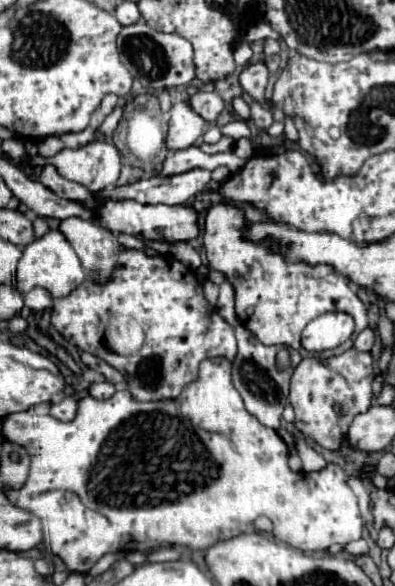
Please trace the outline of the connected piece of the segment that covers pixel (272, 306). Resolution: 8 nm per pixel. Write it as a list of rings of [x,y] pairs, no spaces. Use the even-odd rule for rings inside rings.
[[[217,202],[207,210],[205,216],[205,232],[203,232],[203,248],[209,260],[209,268],[219,270],[235,288],[235,310],[245,328],[249,328],[263,344],[289,346],[299,350],[305,358],[329,358],[349,350],[357,338],[357,334],[369,326],[367,308],[357,298],[357,294],[349,288],[349,280],[339,274],[333,266],[327,264],[305,264],[305,262],[287,262],[283,254],[283,246],[275,240],[253,242],[247,238],[249,220],[243,210],[231,202]],[[307,274],[331,274],[329,278],[317,278]],[[327,312],[349,312],[355,320],[353,336],[343,342],[343,346],[327,352],[307,352],[301,348],[301,332],[309,324],[309,320],[327,314]]]

